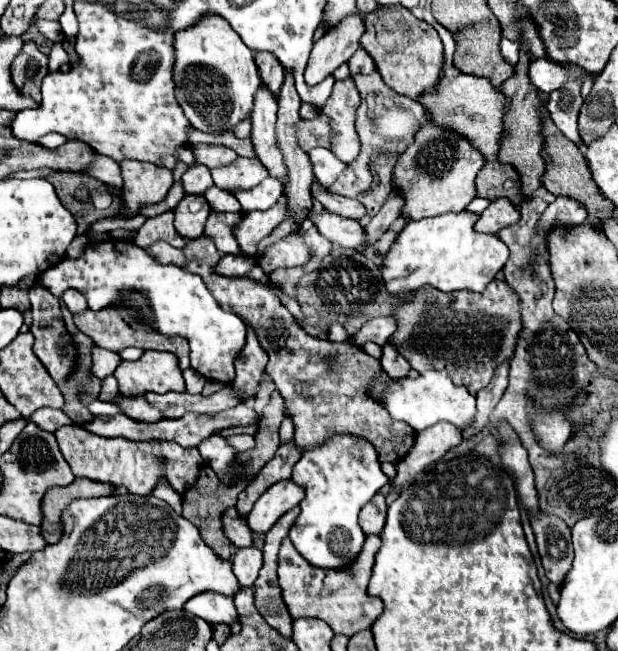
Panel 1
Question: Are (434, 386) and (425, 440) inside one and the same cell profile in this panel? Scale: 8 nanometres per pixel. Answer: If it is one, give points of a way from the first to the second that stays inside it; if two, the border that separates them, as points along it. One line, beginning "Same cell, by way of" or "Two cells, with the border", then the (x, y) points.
Two cells, with the border (416, 432), (426, 430), (428, 427), (434, 426), (436, 423), (442, 421), (453, 423), (461, 431)

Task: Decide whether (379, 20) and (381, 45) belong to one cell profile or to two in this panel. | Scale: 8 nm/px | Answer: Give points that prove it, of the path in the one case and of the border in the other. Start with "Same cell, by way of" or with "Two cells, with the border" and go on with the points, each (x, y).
Same cell, by way of (382, 33)

